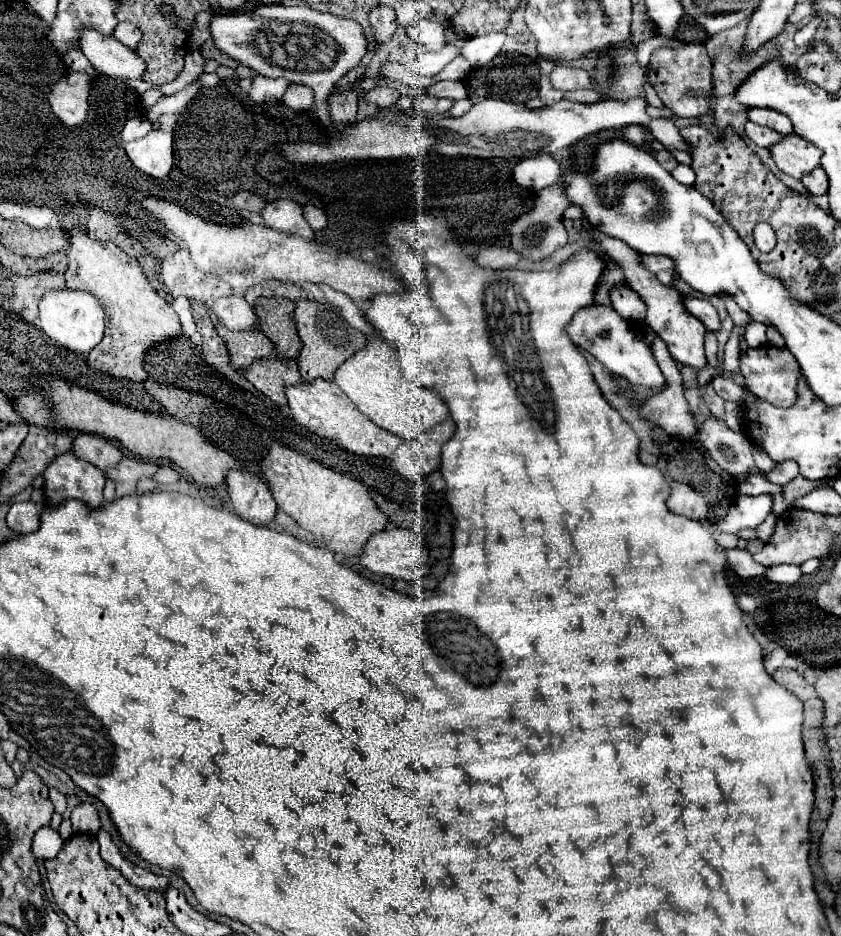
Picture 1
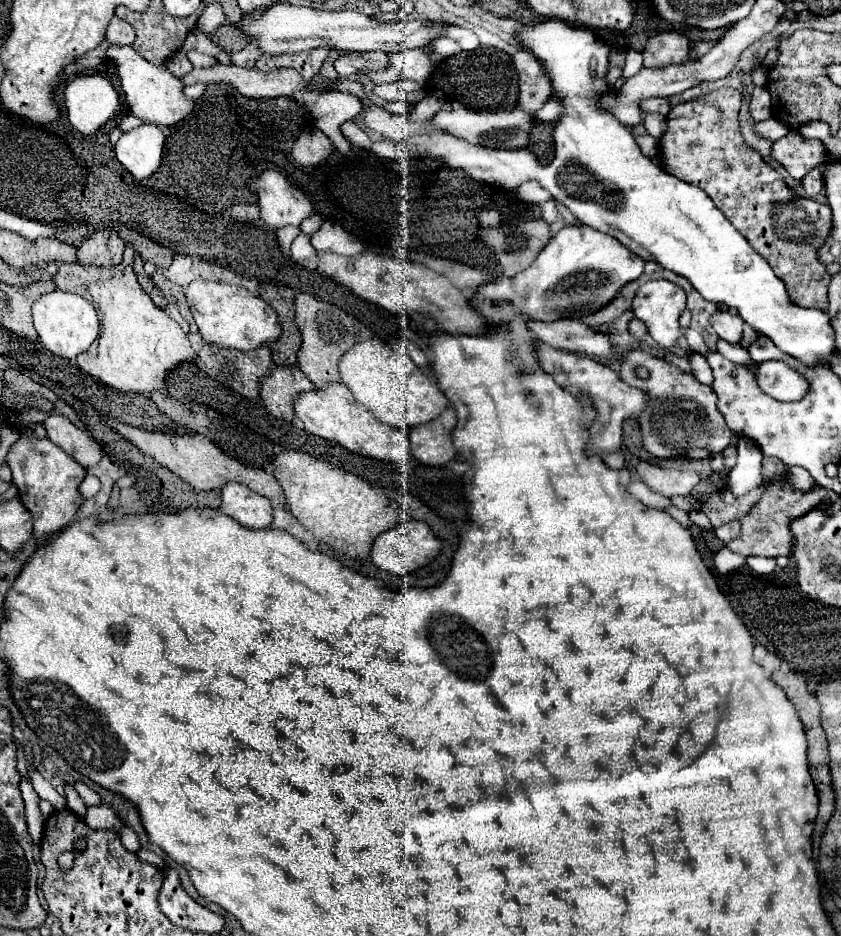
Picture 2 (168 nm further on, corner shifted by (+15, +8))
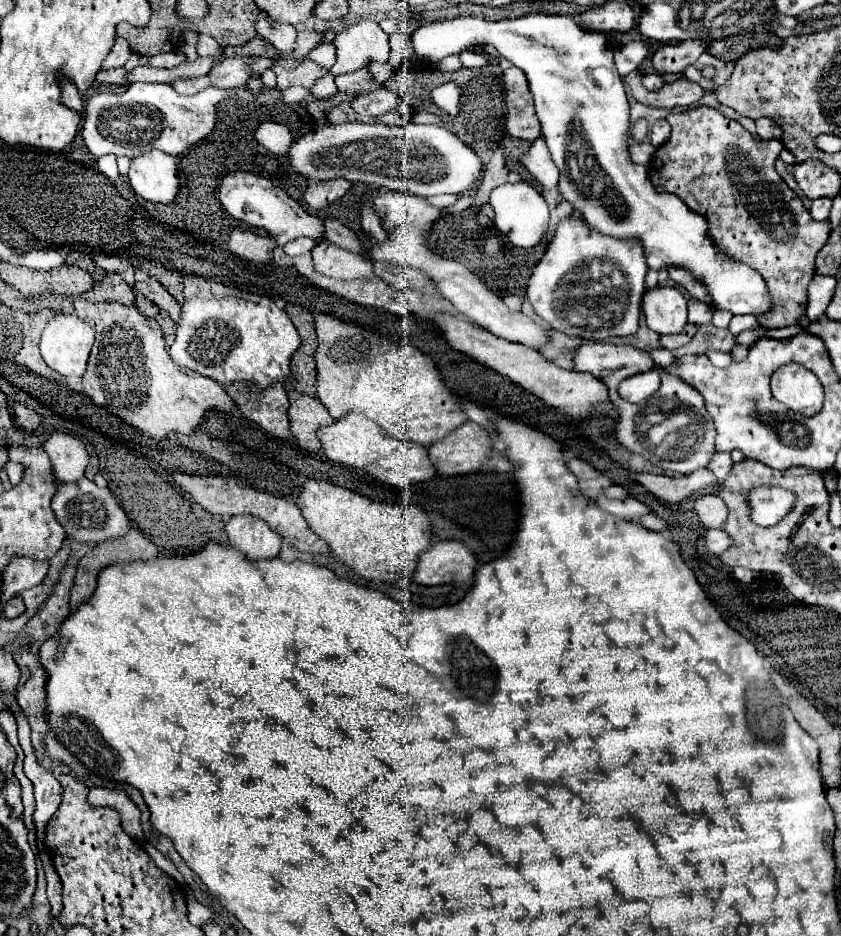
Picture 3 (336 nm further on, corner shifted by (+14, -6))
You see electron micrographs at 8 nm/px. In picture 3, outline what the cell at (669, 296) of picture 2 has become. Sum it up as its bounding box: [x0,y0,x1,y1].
[643,286,687,334]

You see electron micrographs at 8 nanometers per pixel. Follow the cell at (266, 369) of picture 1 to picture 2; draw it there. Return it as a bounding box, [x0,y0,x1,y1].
[262,366,316,422]

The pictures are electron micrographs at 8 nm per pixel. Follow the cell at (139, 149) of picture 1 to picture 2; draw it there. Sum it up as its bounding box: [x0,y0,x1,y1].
[116,124,164,180]

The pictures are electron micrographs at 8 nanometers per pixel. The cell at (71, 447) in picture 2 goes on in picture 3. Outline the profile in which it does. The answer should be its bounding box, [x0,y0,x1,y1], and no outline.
[43,432,89,482]

